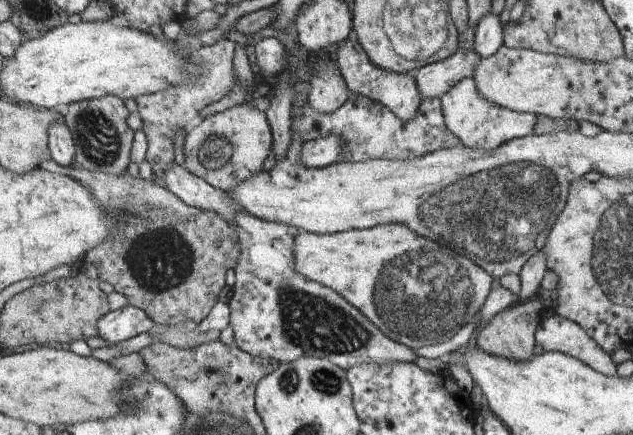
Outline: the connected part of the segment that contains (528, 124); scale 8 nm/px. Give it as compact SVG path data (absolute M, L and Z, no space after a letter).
M474 77L466 78L457 83L447 95L442 98L444 117L449 131L459 137L460 142L468 148L485 151L499 149L501 145L530 134L533 135L539 116L533 113L523 113L499 107L485 99L477 89Z

